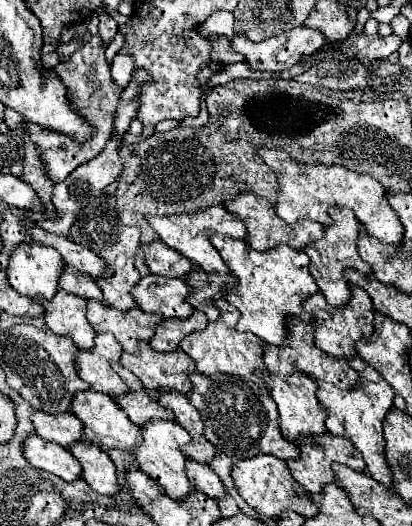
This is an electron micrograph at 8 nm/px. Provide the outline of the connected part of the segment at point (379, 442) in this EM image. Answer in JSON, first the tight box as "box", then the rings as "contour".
{"box":[318,357,396,495],"contour":[[[360,357],[352,359],[350,365],[360,373],[360,381],[362,381],[362,385],[356,385],[352,391],[340,389],[332,383],[320,383],[318,381],[318,385],[320,385],[318,399],[320,399],[322,407],[328,411],[326,427],[332,435],[348,437],[352,441],[352,445],[364,455],[370,477],[380,481],[382,485],[386,485],[388,491],[392,495],[396,495],[394,487],[392,487],[392,473],[390,473],[388,463],[386,463],[384,439],[382,439],[382,421],[394,405],[394,389],[390,389],[388,383],[380,377],[380,373],[376,369],[370,369],[370,365],[366,365]]]}

